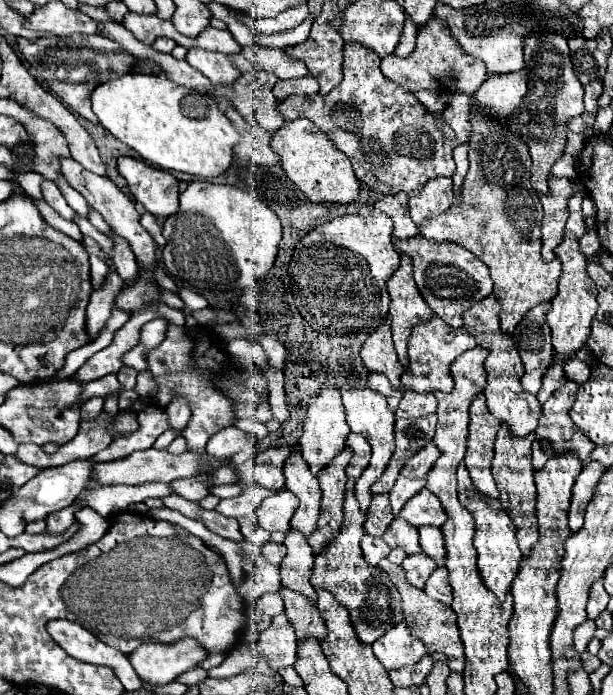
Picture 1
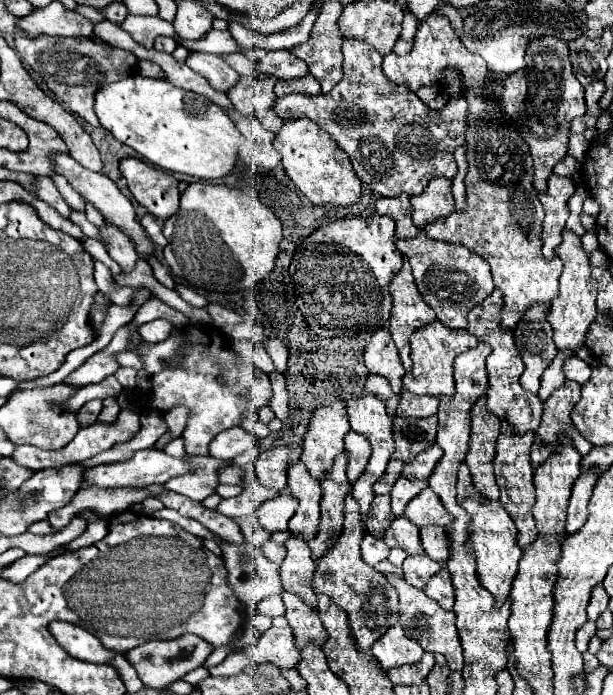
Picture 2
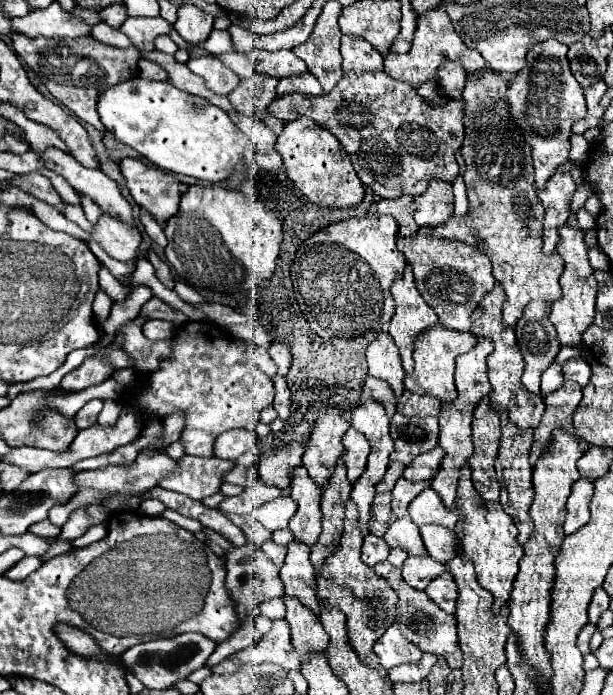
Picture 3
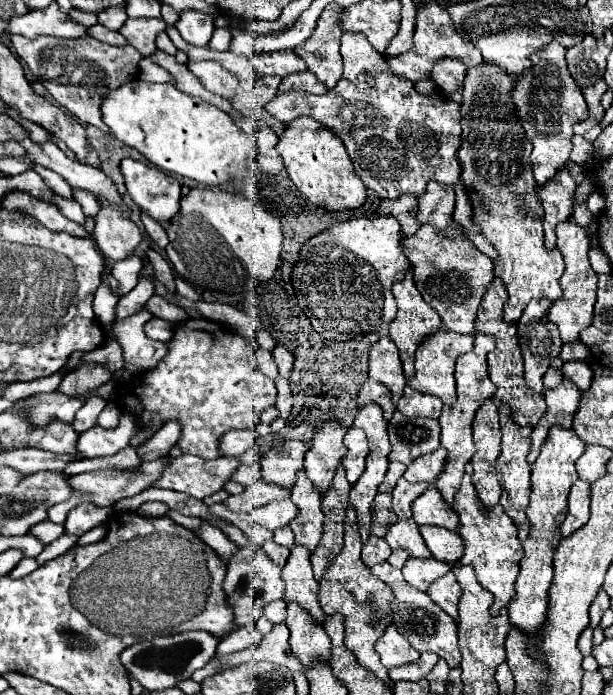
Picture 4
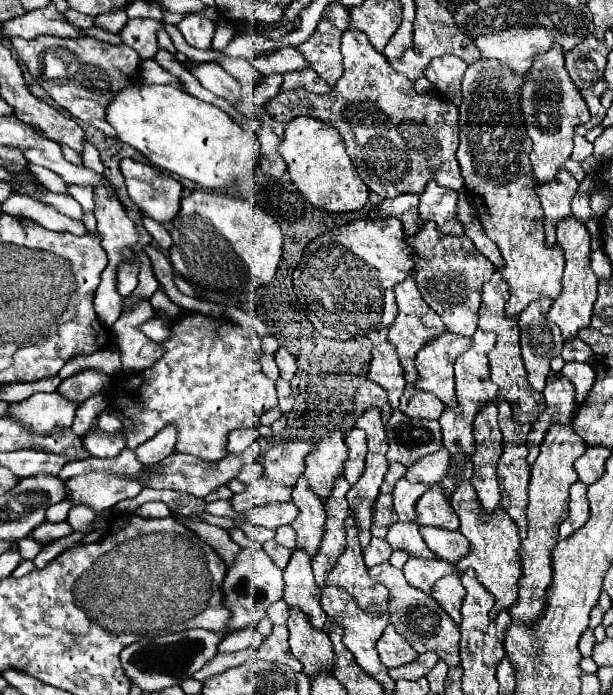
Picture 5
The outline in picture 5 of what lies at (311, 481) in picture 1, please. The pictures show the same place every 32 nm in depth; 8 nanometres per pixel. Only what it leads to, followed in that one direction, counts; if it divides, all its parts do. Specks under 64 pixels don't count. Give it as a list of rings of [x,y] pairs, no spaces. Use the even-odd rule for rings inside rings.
[[[304,476],[298,478],[294,492],[292,492],[292,500],[300,508],[298,518],[292,522],[292,528],[298,534],[296,548],[314,556],[320,548],[324,524],[326,524],[324,504],[318,502],[318,496],[314,496],[314,492],[310,492]]]

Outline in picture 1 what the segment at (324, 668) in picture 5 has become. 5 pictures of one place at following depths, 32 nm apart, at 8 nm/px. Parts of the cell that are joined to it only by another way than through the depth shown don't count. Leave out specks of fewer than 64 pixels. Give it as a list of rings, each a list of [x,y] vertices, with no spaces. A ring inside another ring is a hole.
[[[282,588],[280,594],[286,604],[286,618],[294,626],[296,640],[304,642],[306,638],[316,638],[318,642],[322,642],[328,632],[324,620],[320,618],[318,608],[310,604],[302,594],[290,592],[288,588]]]

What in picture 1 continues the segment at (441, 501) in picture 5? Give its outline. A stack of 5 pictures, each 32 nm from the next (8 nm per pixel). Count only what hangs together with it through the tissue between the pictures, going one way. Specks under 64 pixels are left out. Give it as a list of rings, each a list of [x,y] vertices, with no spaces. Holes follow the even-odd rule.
[[[422,488],[422,492],[418,492],[416,496],[412,496],[406,506],[402,508],[402,512],[398,514],[398,518],[408,520],[410,524],[414,524],[416,528],[420,526],[442,526],[448,518],[446,512],[438,500],[436,494],[432,494],[430,490]]]

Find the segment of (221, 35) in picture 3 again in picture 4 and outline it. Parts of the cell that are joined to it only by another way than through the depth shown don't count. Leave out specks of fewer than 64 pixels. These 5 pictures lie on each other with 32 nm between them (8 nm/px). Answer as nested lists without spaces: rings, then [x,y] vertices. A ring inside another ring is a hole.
[[[216,28],[216,30],[214,30],[214,36],[212,36],[210,44],[208,44],[208,48],[218,50],[218,52],[224,52],[224,50],[228,50],[230,40],[232,40],[230,28]]]

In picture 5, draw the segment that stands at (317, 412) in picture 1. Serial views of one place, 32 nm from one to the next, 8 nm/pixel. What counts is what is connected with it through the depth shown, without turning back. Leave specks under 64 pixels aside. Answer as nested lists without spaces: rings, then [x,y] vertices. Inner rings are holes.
[[[332,430],[324,440],[314,442],[314,452],[306,460],[304,478],[310,490],[324,502],[330,496],[334,482],[344,472],[344,462],[348,460],[348,448],[340,430]]]

